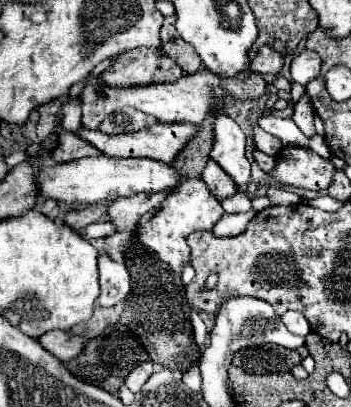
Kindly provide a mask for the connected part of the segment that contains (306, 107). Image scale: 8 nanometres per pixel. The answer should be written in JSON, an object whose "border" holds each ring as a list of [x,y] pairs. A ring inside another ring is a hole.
{"border":[[[304,95],[296,105],[294,105],[294,115],[292,115],[294,123],[300,127],[300,131],[304,135],[314,135],[316,129],[314,129],[314,109],[312,109],[312,103],[310,103],[310,97]]]}

